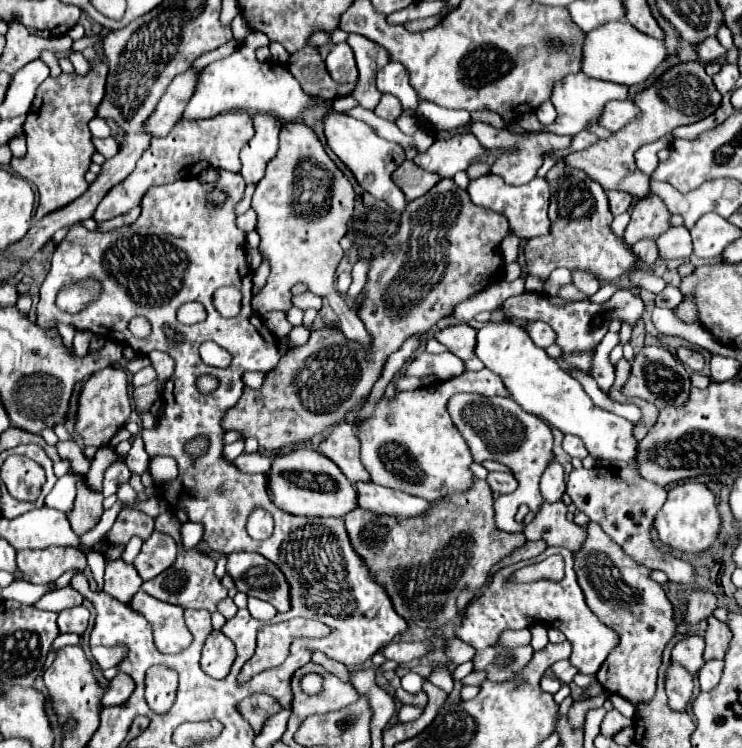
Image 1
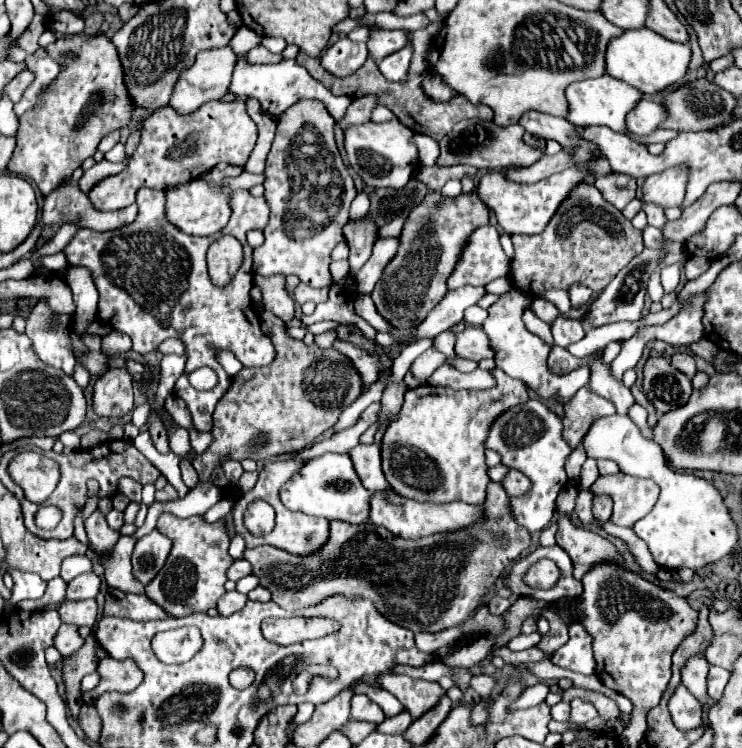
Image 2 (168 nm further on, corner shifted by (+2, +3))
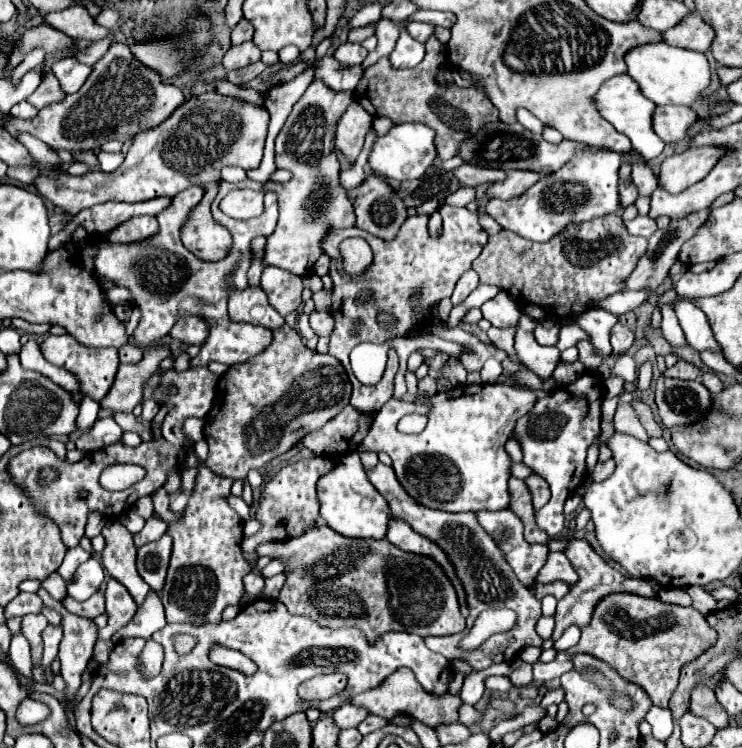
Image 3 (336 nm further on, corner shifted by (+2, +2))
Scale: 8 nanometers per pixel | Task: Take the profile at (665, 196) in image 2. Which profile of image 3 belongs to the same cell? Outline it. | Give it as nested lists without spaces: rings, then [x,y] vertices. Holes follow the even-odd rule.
[[[692,147],[684,153],[668,157],[660,167],[660,187],[672,195],[682,193],[710,173],[720,153],[724,151],[716,147]]]

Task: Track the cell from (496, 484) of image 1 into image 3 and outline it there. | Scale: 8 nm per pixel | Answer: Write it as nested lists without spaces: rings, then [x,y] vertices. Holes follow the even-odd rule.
[[[538,475],[526,477],[524,483],[528,485],[528,491],[530,491],[530,495],[532,495],[532,505],[534,505],[534,509],[544,507],[544,505],[548,503],[548,483],[546,483],[542,477],[538,477]]]

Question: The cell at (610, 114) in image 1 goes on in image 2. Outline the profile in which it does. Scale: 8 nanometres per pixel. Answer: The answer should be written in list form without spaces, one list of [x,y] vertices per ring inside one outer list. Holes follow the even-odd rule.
[[[640,100],[638,106],[628,114],[626,124],[638,136],[648,136],[660,128],[660,124],[668,118],[668,110],[664,104],[656,104],[652,100]]]

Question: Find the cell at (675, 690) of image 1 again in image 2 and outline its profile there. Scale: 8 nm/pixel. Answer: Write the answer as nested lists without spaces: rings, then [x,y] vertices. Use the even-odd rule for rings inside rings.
[[[680,684],[676,688],[674,696],[668,702],[668,708],[670,708],[670,714],[672,714],[674,724],[680,730],[688,732],[688,730],[696,730],[696,728],[704,726],[702,704],[684,688],[684,684]]]

